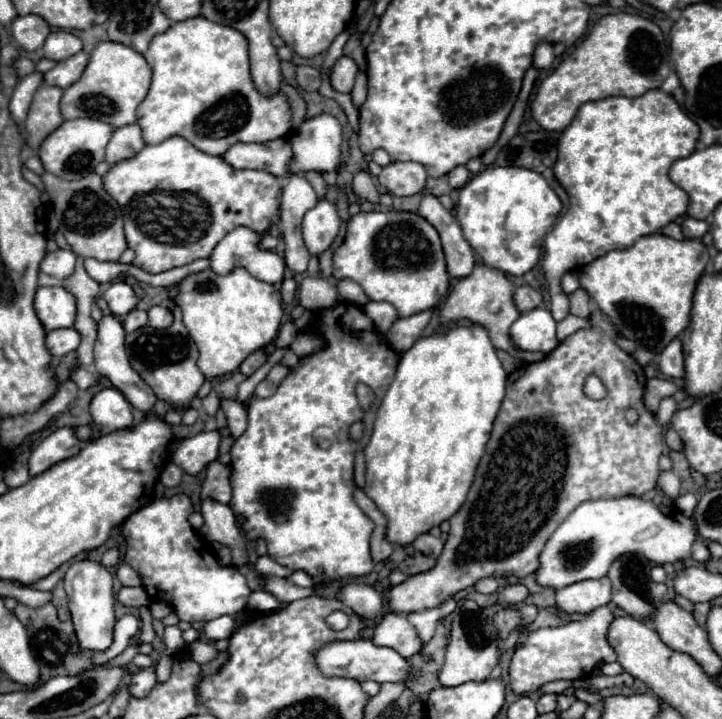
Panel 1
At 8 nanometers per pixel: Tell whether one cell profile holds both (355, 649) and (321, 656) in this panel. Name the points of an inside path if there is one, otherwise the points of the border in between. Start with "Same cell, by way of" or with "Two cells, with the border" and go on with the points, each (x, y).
Same cell, by way of (338, 650)

